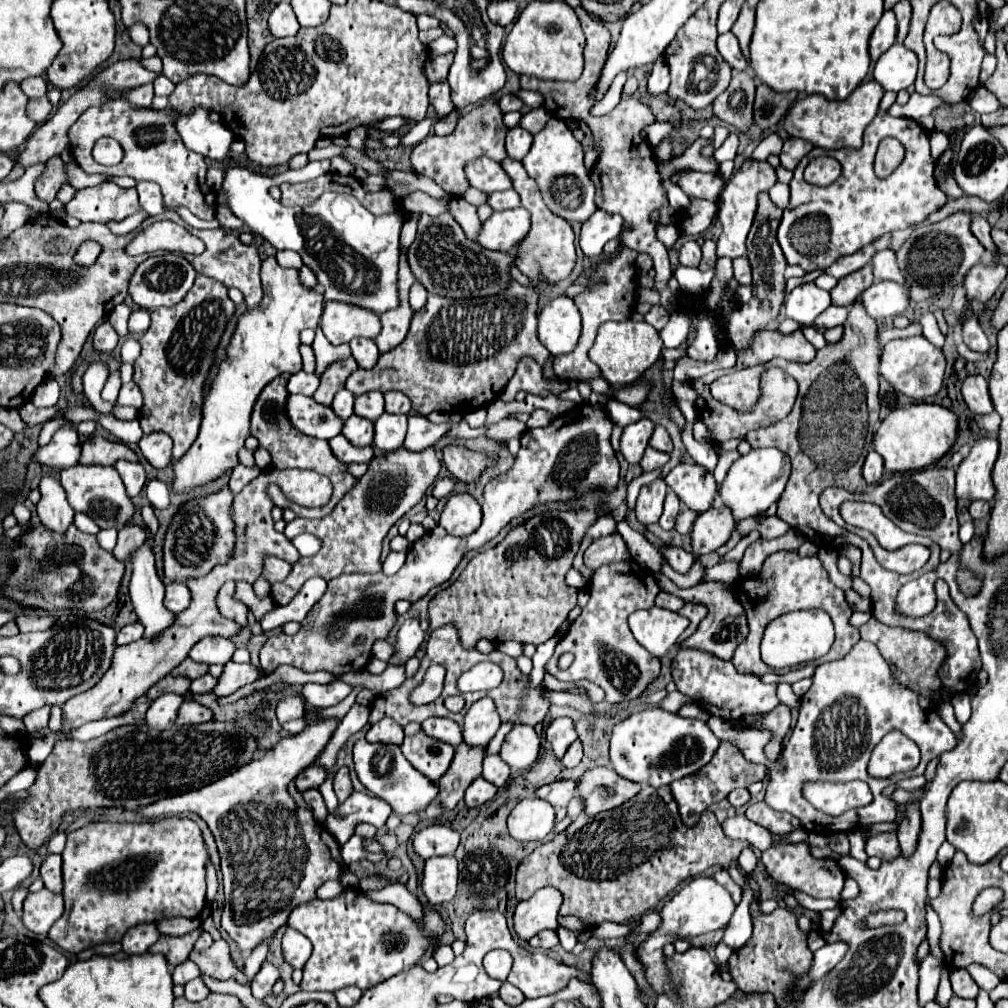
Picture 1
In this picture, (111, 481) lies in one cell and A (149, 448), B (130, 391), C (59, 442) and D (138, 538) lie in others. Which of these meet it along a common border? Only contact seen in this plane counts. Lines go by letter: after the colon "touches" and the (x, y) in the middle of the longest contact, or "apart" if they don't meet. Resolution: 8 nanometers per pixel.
A: apart
B: apart
C: touches (68, 466)
D: touches (125, 525)

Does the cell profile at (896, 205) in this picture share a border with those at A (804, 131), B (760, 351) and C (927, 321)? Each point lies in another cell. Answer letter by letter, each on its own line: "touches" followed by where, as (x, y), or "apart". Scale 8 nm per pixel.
A: touches (850, 147)
B: apart
C: apart

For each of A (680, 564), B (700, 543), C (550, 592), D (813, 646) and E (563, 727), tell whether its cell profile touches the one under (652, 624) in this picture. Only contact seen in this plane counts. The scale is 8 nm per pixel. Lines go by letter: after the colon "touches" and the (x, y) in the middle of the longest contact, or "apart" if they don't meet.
A: apart
B: apart
C: apart
D: apart
E: apart

